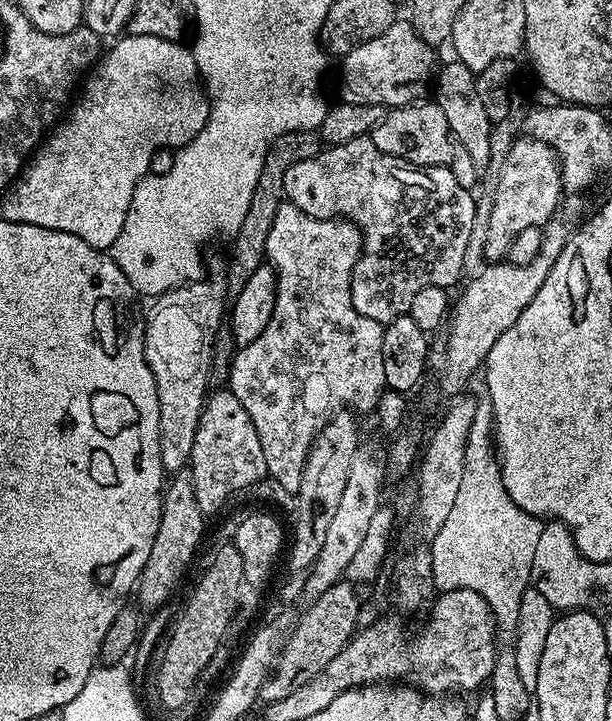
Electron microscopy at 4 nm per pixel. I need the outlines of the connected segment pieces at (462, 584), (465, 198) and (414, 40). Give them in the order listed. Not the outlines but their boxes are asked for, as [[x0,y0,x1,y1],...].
[[428,372,545,634],[284,136,477,325],[339,18,438,109]]

